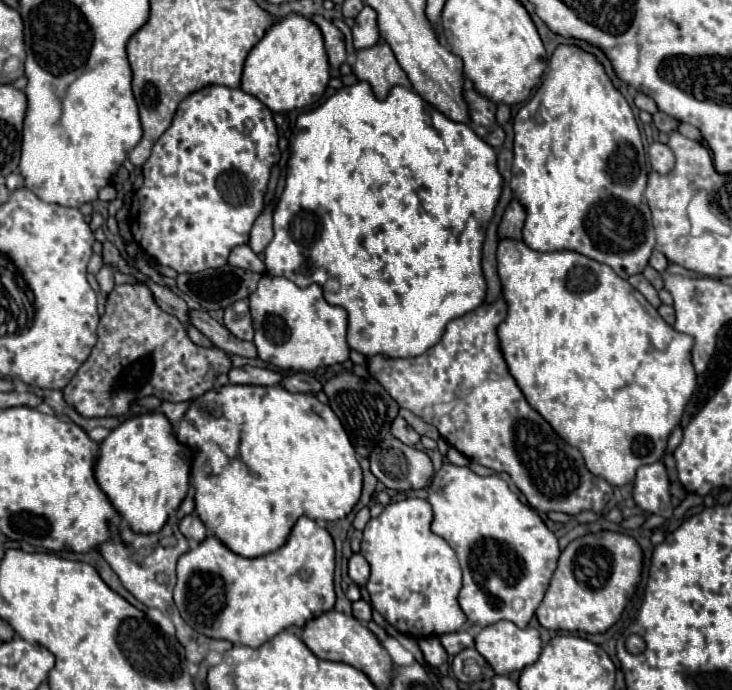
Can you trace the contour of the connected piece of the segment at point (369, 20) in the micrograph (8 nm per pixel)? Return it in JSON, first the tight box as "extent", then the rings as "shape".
{"extent":[351,5,379,49],"shape":[[[367,5],[355,19],[355,27],[351,29],[353,33],[353,47],[355,49],[365,49],[373,47],[379,41],[379,29],[377,29],[377,13],[369,9]]]}

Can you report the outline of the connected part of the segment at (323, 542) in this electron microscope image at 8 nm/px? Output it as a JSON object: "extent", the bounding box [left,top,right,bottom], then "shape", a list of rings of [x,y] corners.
{"extent":[173,517,335,647],"shape":[[[301,517],[287,543],[273,553],[247,559],[229,551],[217,537],[207,535],[207,539],[193,549],[189,549],[177,563],[177,585],[173,591],[175,605],[197,633],[211,639],[225,639],[231,643],[241,643],[247,647],[261,647],[277,633],[287,627],[303,627],[307,621],[327,613],[335,605],[335,589],[333,589],[333,573],[335,573],[335,547],[331,535],[319,527],[313,519]]]}

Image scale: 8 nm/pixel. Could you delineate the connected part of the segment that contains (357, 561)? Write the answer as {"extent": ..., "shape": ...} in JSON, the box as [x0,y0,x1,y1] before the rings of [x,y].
{"extent":[349,553,369,587],"shape":[[[355,553],[351,559],[349,559],[349,577],[355,585],[359,587],[365,587],[367,585],[367,579],[369,579],[369,563],[365,561],[363,555]]]}

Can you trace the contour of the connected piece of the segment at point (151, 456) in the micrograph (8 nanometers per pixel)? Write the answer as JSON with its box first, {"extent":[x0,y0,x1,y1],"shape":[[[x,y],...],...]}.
{"extent":[95,413,191,533],"shape":[[[163,413],[131,416],[99,445],[95,479],[117,513],[135,533],[157,533],[167,517],[179,509],[189,489],[191,449],[185,449],[171,433]]]}

